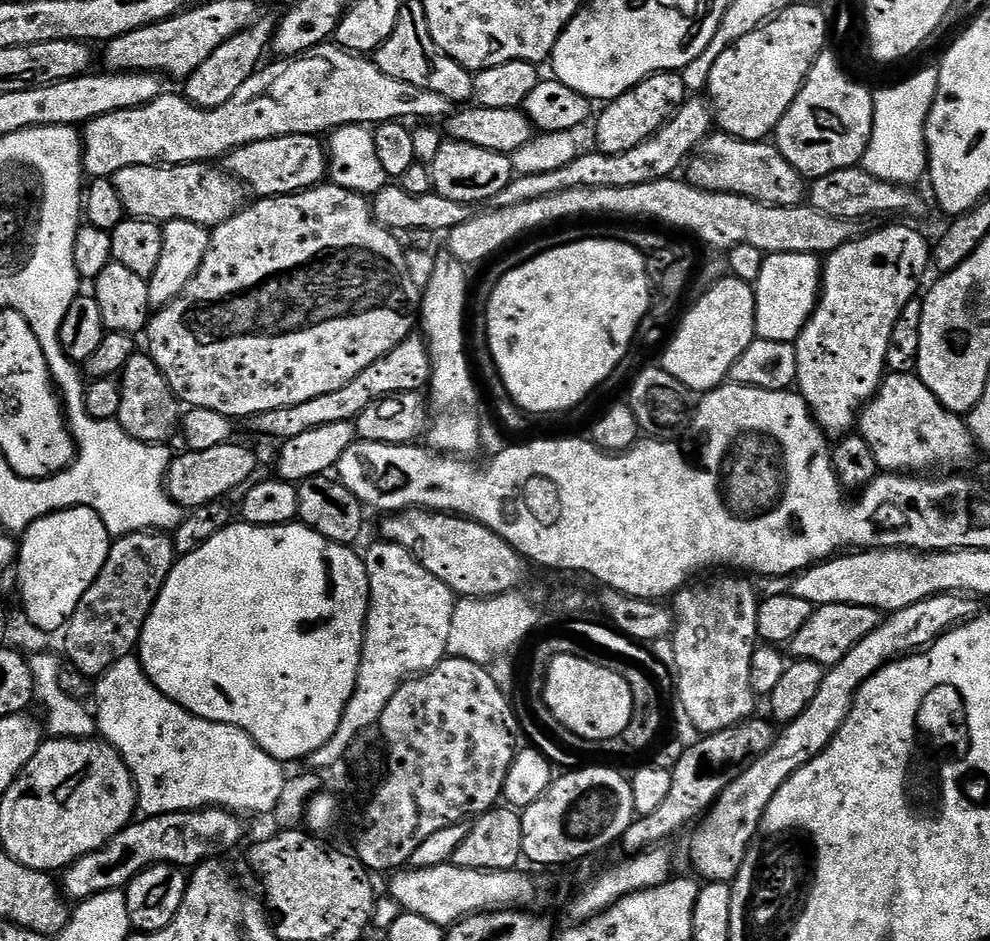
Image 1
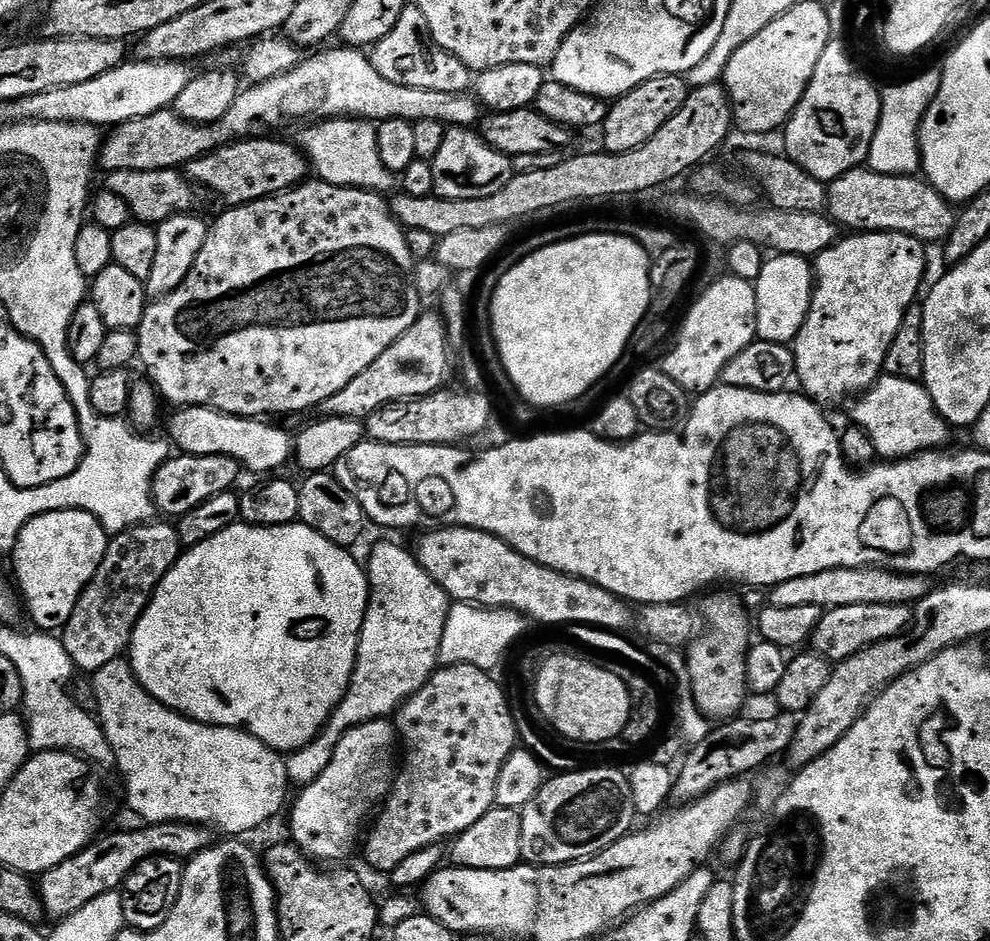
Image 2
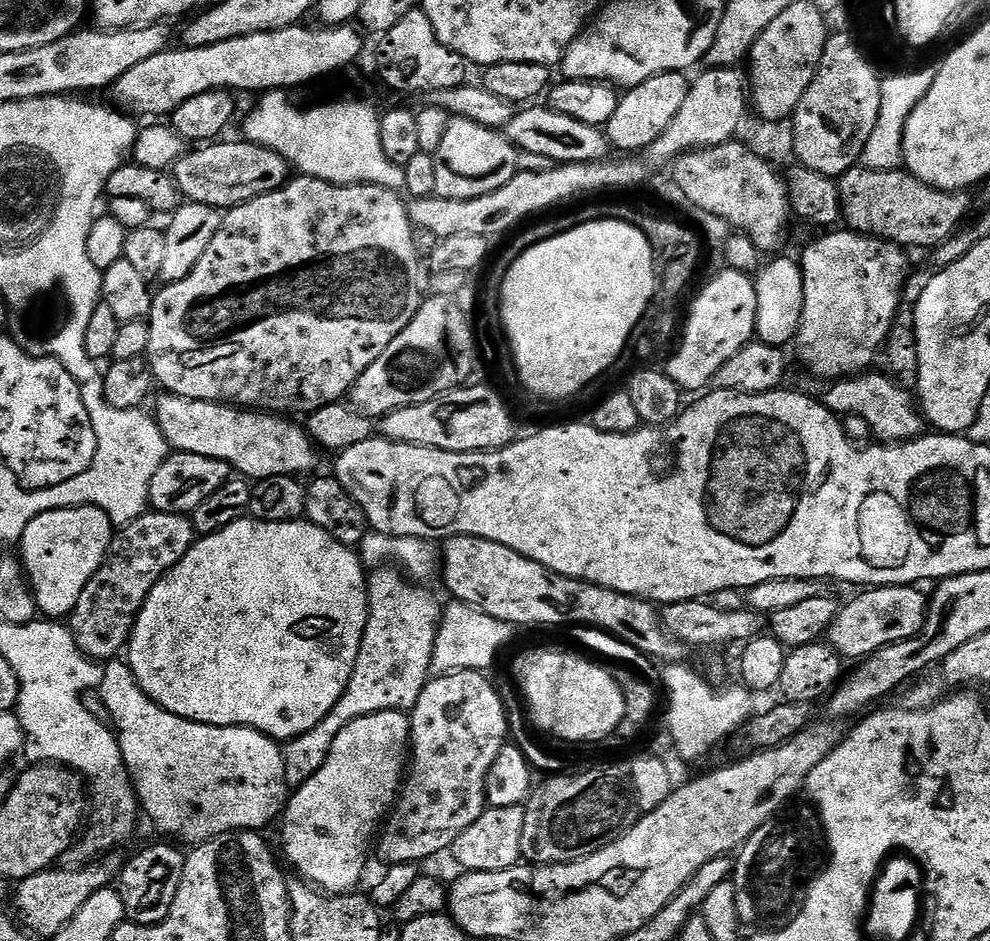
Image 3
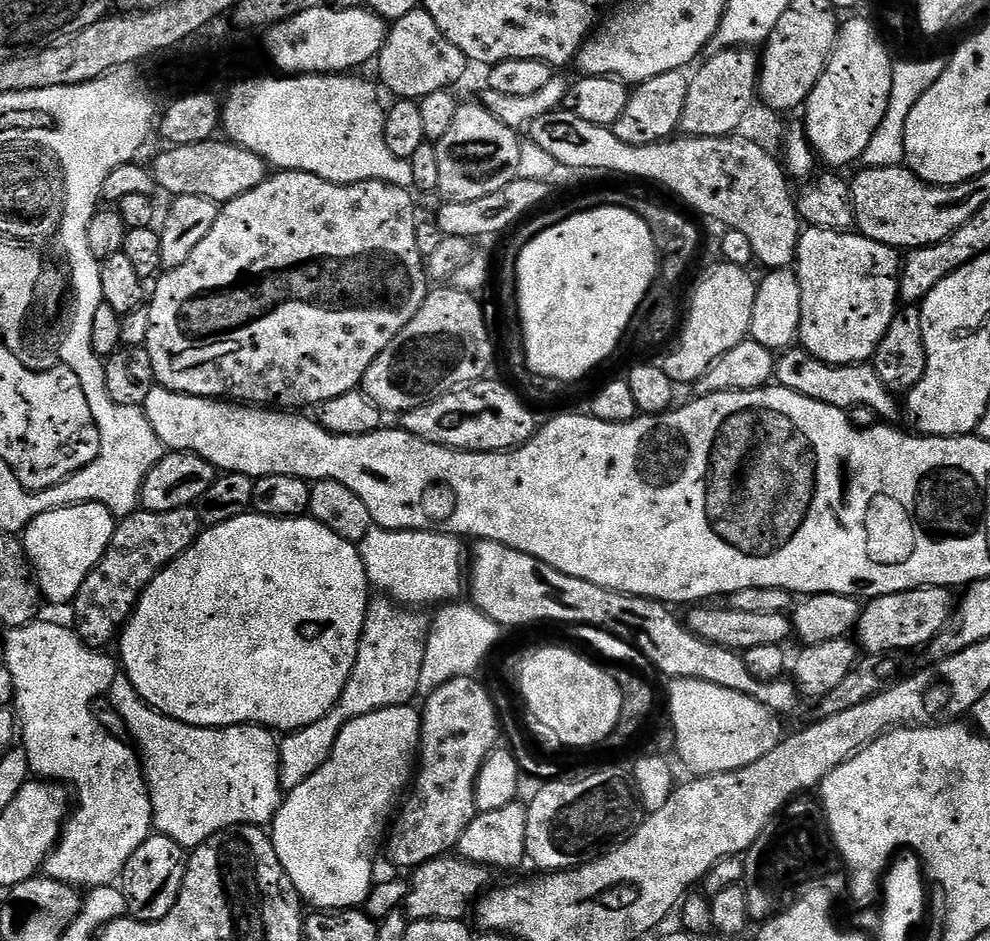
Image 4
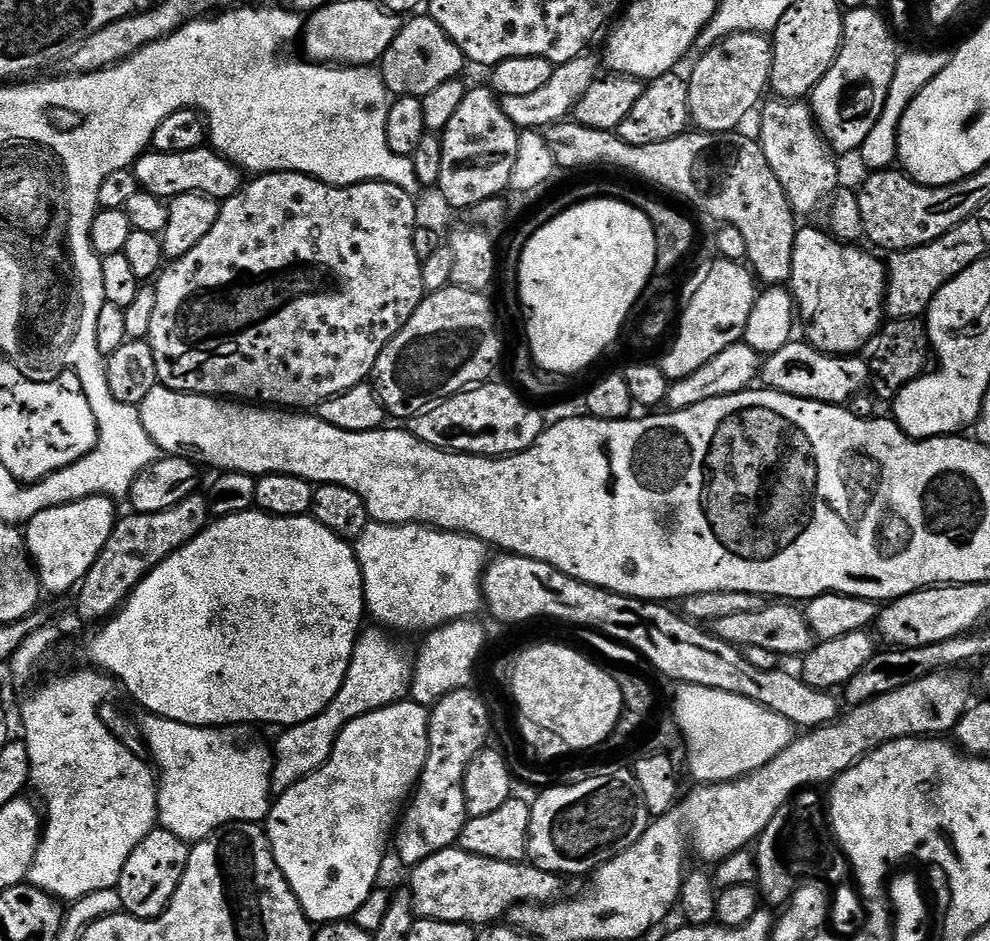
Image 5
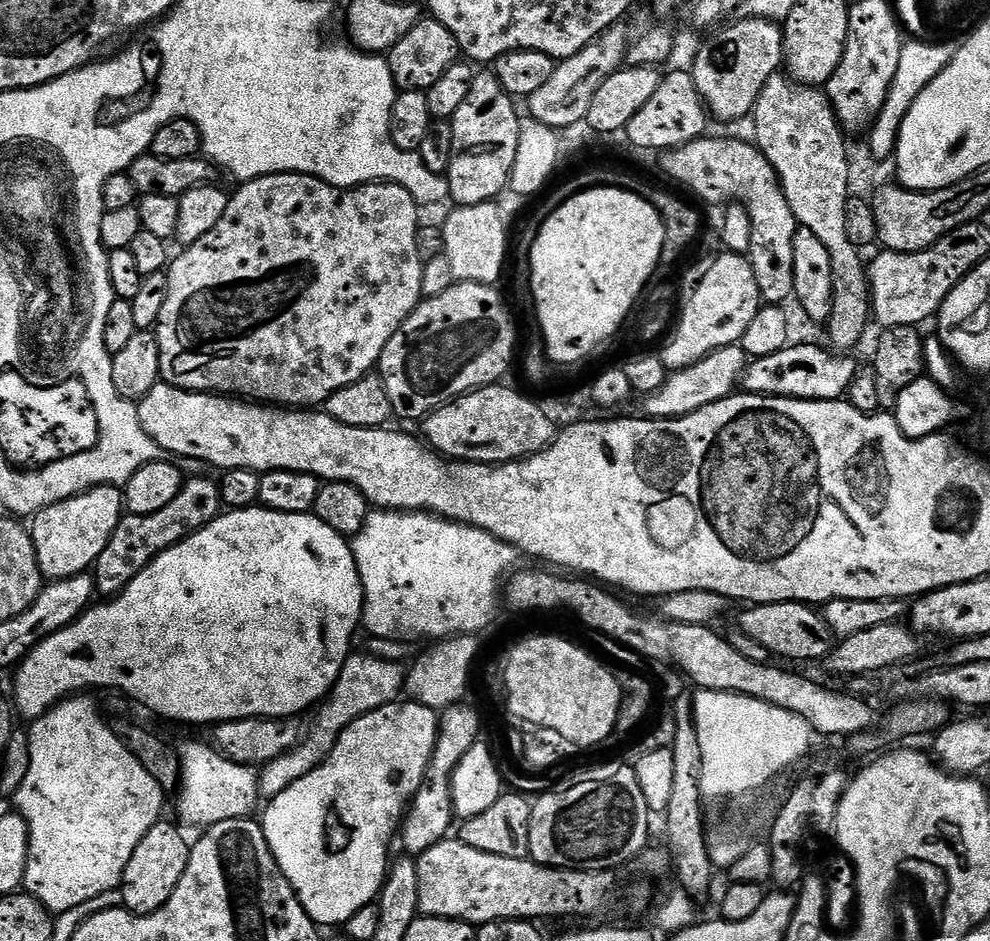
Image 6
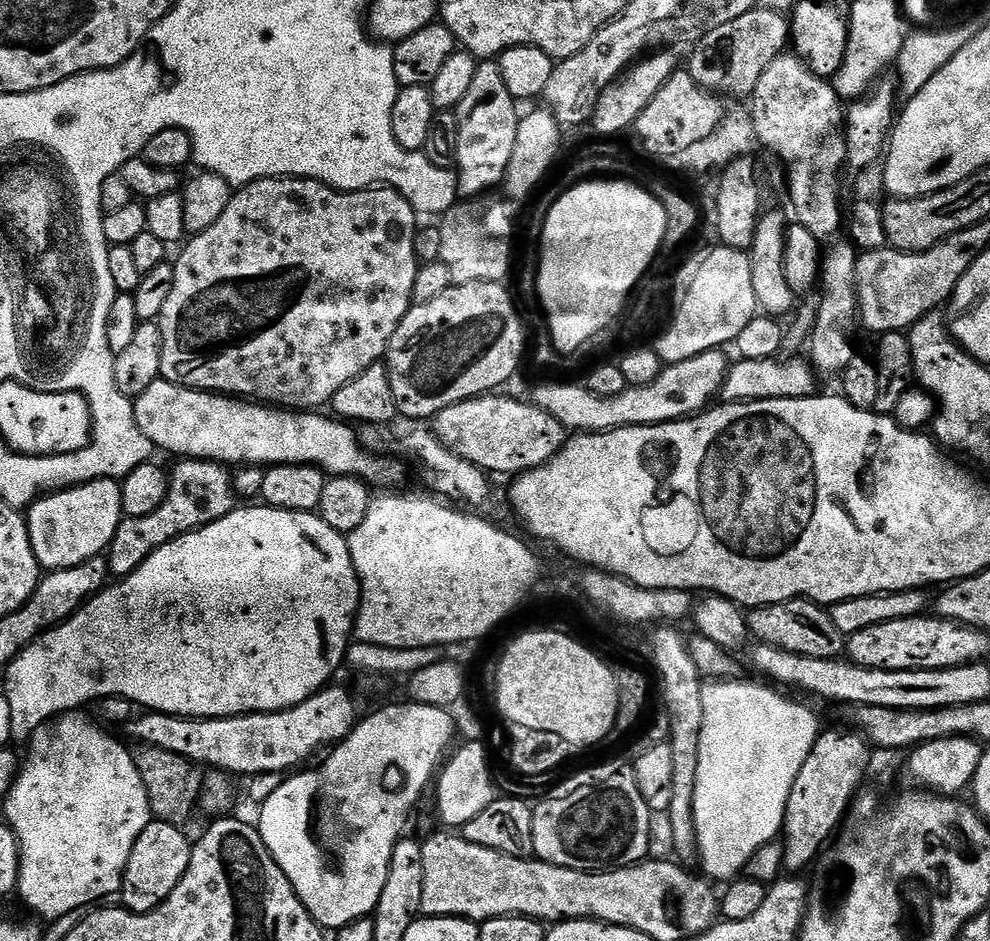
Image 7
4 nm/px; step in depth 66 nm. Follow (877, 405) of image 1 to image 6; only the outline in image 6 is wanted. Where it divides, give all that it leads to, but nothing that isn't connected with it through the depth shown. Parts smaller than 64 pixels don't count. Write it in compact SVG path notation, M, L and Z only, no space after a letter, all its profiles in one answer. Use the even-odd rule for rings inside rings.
M789 343L774 354L757 356L745 367L742 388L754 396L781 396L791 400L838 400L847 393L858 365L848 354L837 354L816 344Z

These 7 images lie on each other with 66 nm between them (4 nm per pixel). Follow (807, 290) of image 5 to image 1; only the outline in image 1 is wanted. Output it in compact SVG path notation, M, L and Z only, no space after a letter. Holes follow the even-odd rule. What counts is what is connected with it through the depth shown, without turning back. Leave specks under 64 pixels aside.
M892 222L889 228L884 228L881 232L874 232L870 236L863 235L861 238L852 240L846 246L842 246L838 250L834 250L822 264L822 291L820 301L816 304L816 312L810 318L810 322L802 330L802 334L794 343L796 345L796 353L798 354L798 374L796 375L795 387L804 401L808 403L808 408L812 411L812 416L816 419L816 423L824 429L825 433L840 432L836 434L848 434L857 427L860 414L864 411L864 405L875 396L880 389L880 383L883 382L886 375L886 346L890 346L890 334L894 330L894 322L898 322L898 314L902 314L902 310L906 306L906 302L917 299L920 288L920 279L927 274L928 268L933 263L933 249L930 242L916 228L907 228L904 224L896 224L900 222Z

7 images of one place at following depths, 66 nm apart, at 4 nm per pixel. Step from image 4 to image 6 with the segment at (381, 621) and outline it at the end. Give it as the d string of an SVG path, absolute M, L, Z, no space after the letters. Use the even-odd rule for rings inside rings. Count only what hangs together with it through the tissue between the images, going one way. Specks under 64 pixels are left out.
M367 654L349 655L347 662L338 674L336 684L328 693L323 704L315 713L316 721L309 732L303 733L302 739L293 748L286 750L269 764L263 765L258 772L258 792L265 801L273 800L286 786L294 786L298 778L306 778L325 758L332 753L334 746L340 740L340 735L348 729L358 718L370 714L387 704L397 703L405 691L405 669L399 663L390 660L378 660Z

